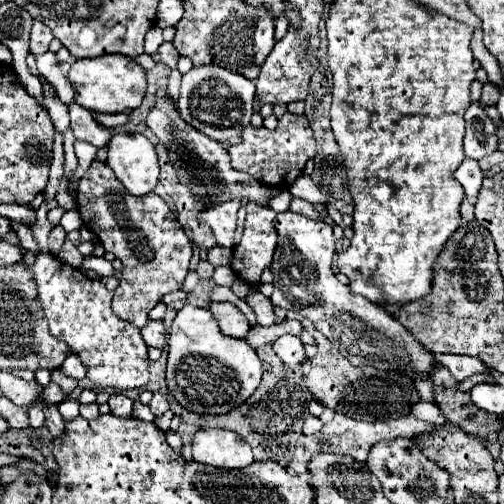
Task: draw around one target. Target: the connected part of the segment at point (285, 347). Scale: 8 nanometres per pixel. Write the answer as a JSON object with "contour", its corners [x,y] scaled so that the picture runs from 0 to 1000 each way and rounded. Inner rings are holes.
{"contour":[[[562,665],[558,673],[542,677],[542,696],[558,708],[558,716],[573,728],[573,732],[589,732],[597,720],[609,716],[605,704],[605,688],[597,681],[593,669],[585,665]]]}

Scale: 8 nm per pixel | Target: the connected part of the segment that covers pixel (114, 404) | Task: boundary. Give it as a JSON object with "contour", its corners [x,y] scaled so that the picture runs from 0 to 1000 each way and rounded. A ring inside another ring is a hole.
{"contour":[[[224,780],[212,800],[220,808],[224,823],[232,823],[232,827],[260,827],[268,796],[256,792],[256,788],[248,788],[244,780]]]}

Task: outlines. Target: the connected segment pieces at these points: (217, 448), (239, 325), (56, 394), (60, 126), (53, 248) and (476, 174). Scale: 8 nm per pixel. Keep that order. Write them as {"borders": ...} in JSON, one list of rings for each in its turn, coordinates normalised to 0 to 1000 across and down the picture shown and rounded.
{"borders":[[[[399,851],[383,867],[383,915],[446,931],[482,931],[502,919],[494,879],[466,855],[450,851]]],[[[419,597],[411,613],[431,633],[431,645],[435,645],[442,665],[486,673],[486,665],[498,649],[494,649],[486,625],[462,601],[427,601],[427,597]]],[[[101,760],[101,764],[85,776],[85,784],[89,784],[93,804],[113,804],[113,800],[121,800],[121,796],[129,792],[129,784],[125,784],[121,772],[117,772],[117,764],[109,764],[109,760]]],[[[87,153],[79,157],[87,181],[89,204],[107,252],[125,268],[139,252],[139,236],[133,210],[105,188],[105,171],[95,167]]],[[[113,446],[113,450],[105,450],[101,454],[101,462],[97,462],[97,498],[105,502],[105,506],[113,506],[117,498],[121,498],[121,486],[125,486],[125,478],[129,478],[129,458],[125,458],[125,450],[121,446]]],[[[923,315],[911,327],[911,335],[903,339],[903,355],[919,367],[927,391],[942,391],[946,379],[950,379],[950,371],[954,371],[954,355],[958,355],[950,319],[946,315]]]]}

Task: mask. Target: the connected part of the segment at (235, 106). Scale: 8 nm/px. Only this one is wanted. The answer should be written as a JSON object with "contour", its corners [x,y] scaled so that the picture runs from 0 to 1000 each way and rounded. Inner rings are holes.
{"contour":[[[407,129],[383,133],[375,145],[363,149],[351,216],[359,220],[359,232],[387,256],[407,264],[415,276],[450,288],[454,276],[478,268],[482,252],[490,252],[490,244],[498,240],[502,192],[506,192],[502,161],[454,137]]]}

